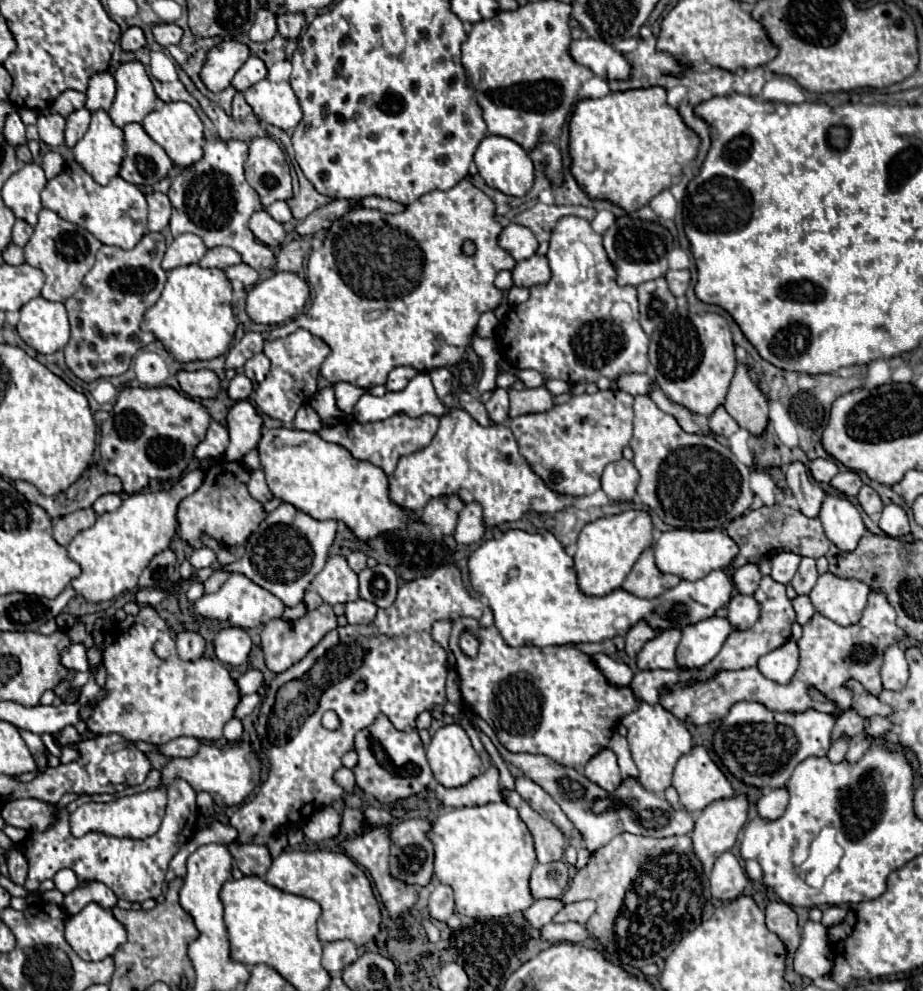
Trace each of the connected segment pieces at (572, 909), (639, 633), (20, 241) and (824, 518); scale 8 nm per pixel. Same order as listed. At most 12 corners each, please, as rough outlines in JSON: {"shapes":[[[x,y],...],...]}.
{"shapes":[[[594,901],[564,905],[554,923],[586,923],[594,913]],[[638,621],[626,633],[626,655],[636,657],[640,649],[660,631]],[[16,219],[12,243],[24,247],[34,229],[26,221]],[[828,495],[820,521],[840,551],[854,551],[866,533],[846,497]]]}

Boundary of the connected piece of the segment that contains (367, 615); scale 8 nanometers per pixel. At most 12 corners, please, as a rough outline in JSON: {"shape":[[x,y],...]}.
{"shape":[[356,599],[346,603],[350,625],[368,625],[378,607],[370,601]]}

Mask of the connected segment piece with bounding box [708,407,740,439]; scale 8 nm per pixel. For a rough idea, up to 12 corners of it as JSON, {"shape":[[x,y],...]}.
{"shape":[[724,407],[708,419],[710,431],[720,437],[734,435],[740,427]]}

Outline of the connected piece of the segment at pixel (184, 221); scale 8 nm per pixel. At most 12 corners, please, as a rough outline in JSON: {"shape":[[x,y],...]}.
{"shape":[[208,141],[172,179],[170,229],[246,265],[274,261],[248,227],[264,207],[248,145]]}

